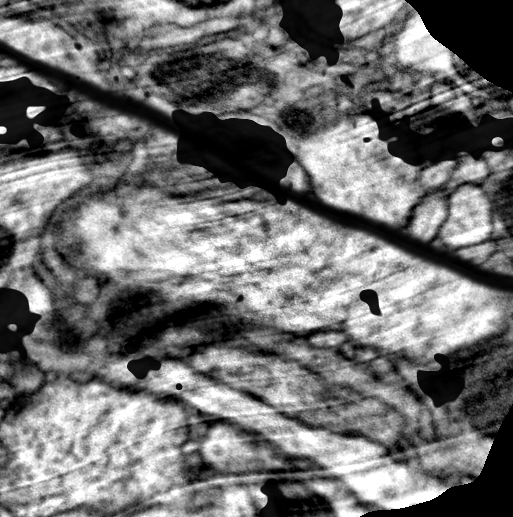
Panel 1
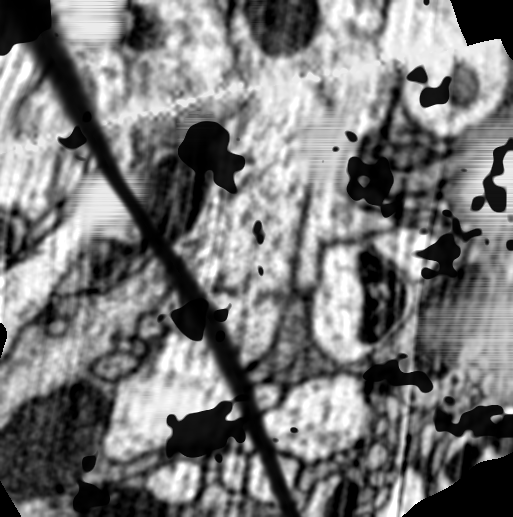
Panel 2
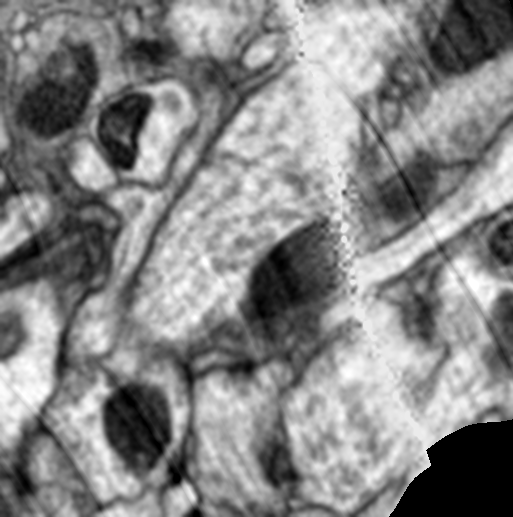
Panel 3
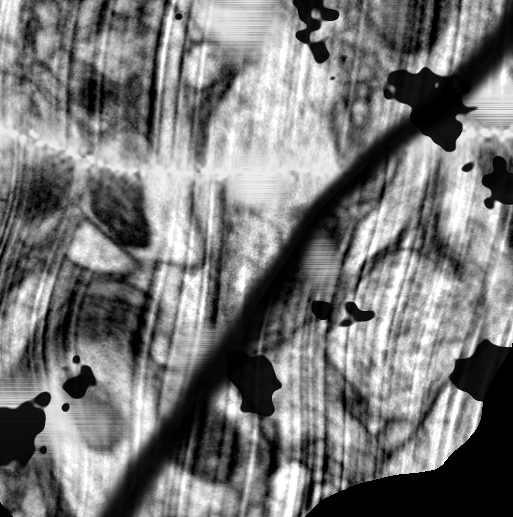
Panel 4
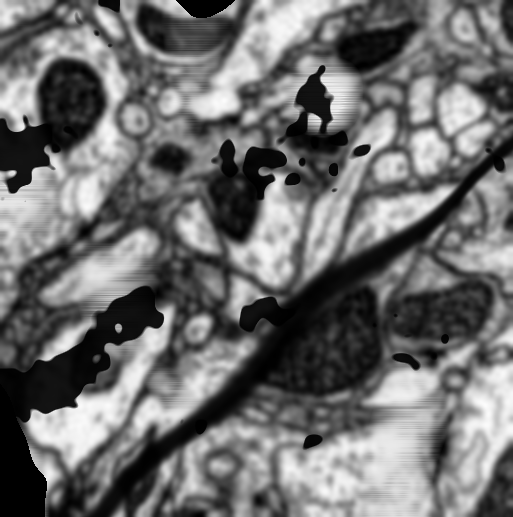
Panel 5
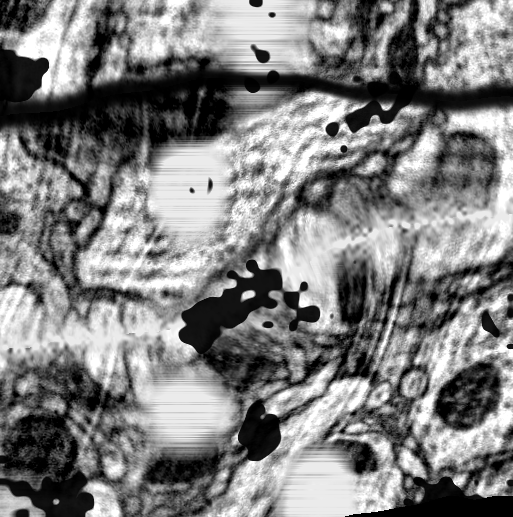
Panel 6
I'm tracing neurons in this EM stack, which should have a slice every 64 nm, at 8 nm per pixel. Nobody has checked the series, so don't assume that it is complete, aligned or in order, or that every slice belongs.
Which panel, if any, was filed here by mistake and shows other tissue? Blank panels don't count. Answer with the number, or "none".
none

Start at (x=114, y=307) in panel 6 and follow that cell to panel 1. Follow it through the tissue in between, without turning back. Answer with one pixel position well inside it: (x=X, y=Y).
(x=425, y=223)

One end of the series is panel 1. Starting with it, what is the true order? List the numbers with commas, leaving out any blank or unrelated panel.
1, 2, 3, 4, 5, 6

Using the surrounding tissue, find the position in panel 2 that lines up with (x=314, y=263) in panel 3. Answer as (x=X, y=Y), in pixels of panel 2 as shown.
(x=165, y=199)

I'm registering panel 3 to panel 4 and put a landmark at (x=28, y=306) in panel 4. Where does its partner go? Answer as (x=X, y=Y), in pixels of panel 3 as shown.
(x=25, y=219)

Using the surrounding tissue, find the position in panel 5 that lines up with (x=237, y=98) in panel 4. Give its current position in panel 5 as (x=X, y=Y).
(x=396, y=206)

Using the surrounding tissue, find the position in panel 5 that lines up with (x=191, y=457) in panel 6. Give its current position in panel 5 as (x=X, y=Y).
(x=371, y=53)

